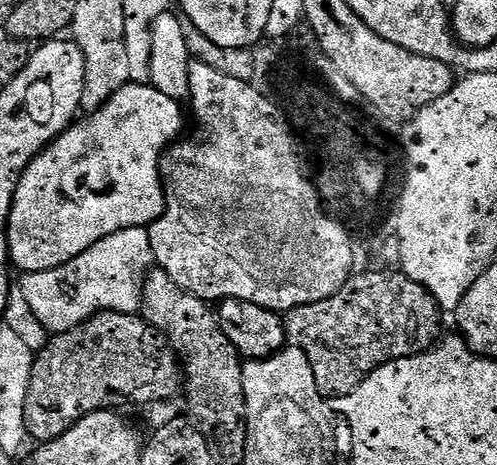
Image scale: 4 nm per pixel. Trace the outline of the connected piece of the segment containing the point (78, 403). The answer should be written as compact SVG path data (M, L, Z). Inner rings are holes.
M101 311L97 315L91 316L83 323L79 323L73 329L68 331L61 331L50 336L51 339L43 348L38 348L35 355L35 364L31 370L29 377L29 389L25 393L25 425L27 426L28 436L32 440L39 443L48 443L51 439L61 437L63 431L68 431L75 420L84 419L89 413L94 411L102 411L115 405L118 399L132 399L135 403L159 403L162 399L171 399L175 394L180 394L181 391L181 363L177 358L171 346L168 345L167 340L143 318L142 314L136 313L134 315L126 315L125 313L117 313L116 311Z

